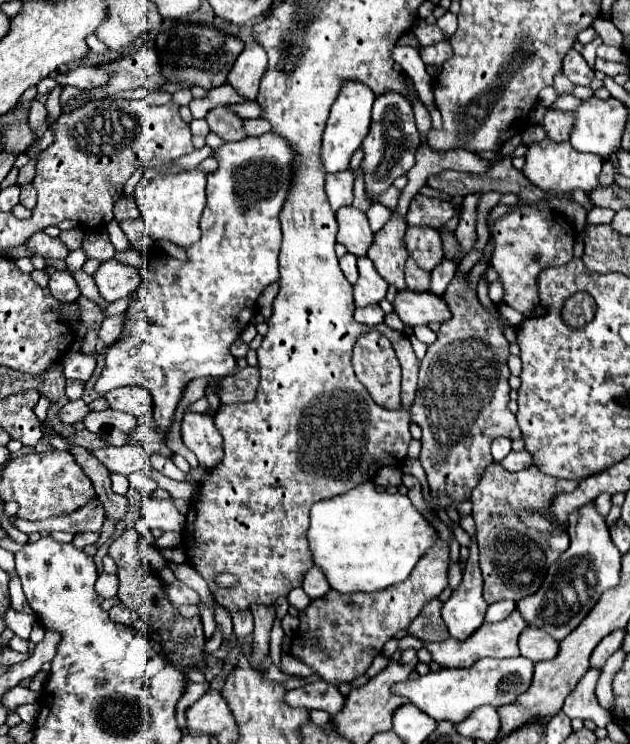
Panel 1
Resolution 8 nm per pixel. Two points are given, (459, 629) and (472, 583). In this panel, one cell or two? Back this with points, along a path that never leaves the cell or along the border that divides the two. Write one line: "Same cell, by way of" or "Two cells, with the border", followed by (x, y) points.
Same cell, by way of (468, 606)

